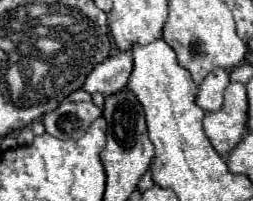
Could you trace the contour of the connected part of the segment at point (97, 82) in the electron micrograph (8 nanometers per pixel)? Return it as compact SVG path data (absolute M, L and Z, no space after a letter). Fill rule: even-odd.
M123 51L117 55L111 55L103 63L99 63L93 73L87 77L83 89L89 93L103 93L113 95L121 89L125 89L129 73L133 71L133 57Z

